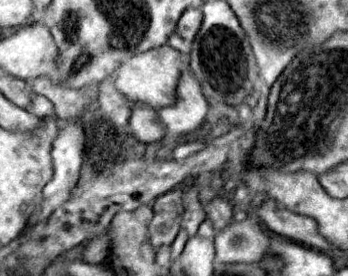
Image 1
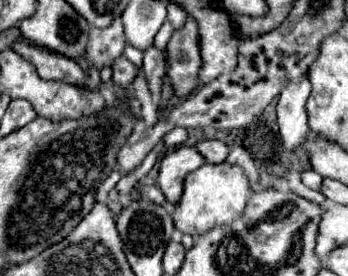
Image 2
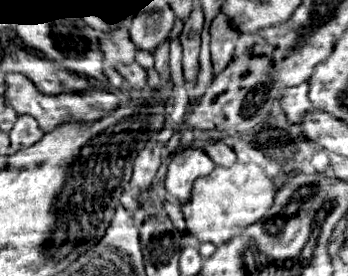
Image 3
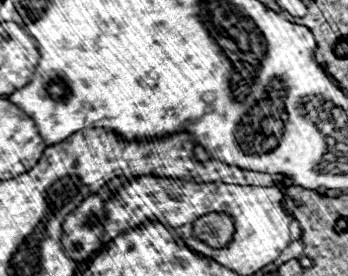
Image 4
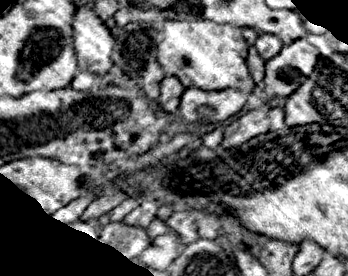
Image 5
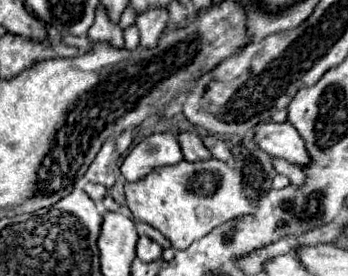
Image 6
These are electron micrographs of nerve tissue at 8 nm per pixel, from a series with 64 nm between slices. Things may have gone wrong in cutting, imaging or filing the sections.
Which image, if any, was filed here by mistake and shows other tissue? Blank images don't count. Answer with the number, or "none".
4

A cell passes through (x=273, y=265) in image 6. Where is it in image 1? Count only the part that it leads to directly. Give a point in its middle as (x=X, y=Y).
(x=3, y=6)

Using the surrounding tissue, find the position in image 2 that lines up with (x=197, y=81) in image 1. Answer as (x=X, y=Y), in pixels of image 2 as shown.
(x=167, y=204)

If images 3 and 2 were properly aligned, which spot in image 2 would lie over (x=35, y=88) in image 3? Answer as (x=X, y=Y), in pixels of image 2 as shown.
(x=33, y=70)

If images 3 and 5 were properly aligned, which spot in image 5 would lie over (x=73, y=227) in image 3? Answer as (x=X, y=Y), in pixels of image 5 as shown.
(x=326, y=146)

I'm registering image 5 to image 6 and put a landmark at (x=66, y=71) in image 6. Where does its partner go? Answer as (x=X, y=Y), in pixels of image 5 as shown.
(x=235, y=217)

